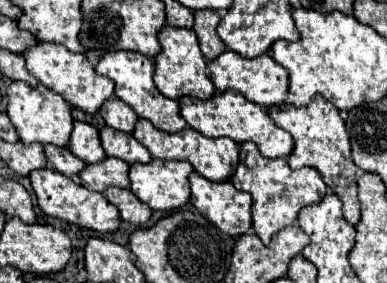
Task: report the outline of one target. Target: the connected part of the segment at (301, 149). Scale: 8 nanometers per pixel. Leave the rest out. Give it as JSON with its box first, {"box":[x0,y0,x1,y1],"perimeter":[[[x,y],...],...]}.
{"box":[268,96,360,224],"perimeter":[[[314,96],[308,102],[308,106],[302,106],[302,108],[296,108],[292,104],[272,106],[272,108],[268,108],[268,114],[294,140],[294,150],[286,156],[286,162],[292,168],[302,168],[302,166],[316,168],[322,174],[324,182],[332,188],[332,192],[338,194],[340,200],[344,202],[344,218],[350,224],[356,224],[360,220],[360,204],[356,198],[358,168],[352,162],[350,140],[348,140],[348,134],[344,128],[344,120],[338,114],[338,108],[330,106],[330,102],[326,102],[326,98]]]}

